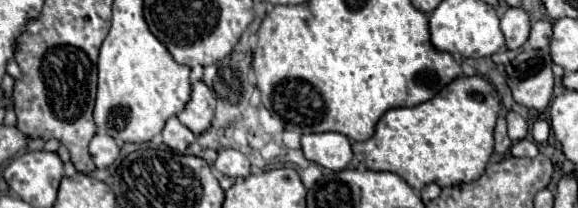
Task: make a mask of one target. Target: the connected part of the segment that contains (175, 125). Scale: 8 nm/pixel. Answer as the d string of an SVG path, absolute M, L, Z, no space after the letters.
M171 117L167 123L165 123L165 129L163 129L163 143L167 147L171 147L173 151L177 153L185 153L185 149L195 141L195 135L183 127L179 123L177 117Z

